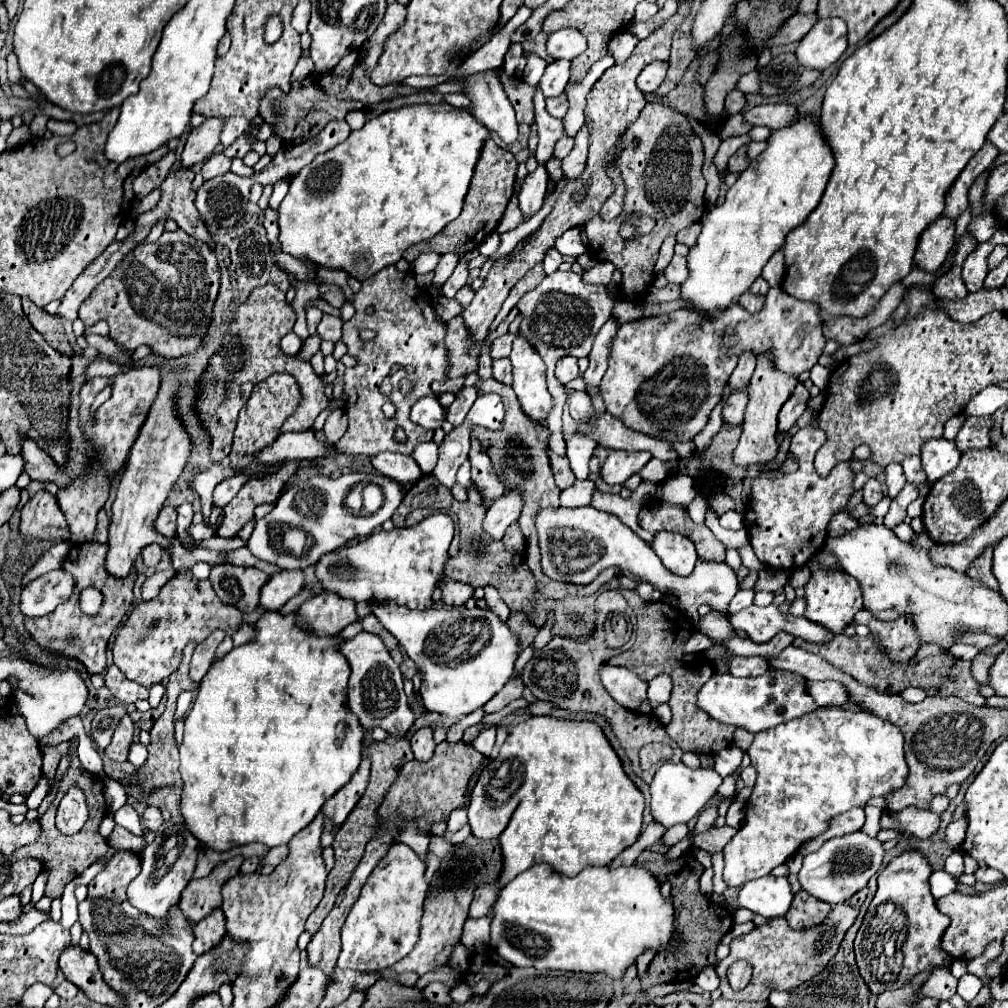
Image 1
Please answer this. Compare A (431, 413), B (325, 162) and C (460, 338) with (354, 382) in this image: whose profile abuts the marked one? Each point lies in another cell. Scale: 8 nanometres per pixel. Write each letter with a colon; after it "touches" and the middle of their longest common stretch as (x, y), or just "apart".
A: touches (417, 423)
B: touches (377, 271)
C: touches (446, 350)

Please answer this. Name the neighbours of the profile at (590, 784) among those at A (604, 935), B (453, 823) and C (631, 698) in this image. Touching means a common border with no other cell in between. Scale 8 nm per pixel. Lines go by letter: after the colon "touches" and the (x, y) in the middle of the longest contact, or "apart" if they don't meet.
A: touches (554, 870)
B: touches (467, 815)
C: apart

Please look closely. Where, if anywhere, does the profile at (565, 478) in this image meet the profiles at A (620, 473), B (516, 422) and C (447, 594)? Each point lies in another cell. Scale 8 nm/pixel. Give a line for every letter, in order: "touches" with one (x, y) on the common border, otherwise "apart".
A: apart
B: touches (551, 471)
C: apart

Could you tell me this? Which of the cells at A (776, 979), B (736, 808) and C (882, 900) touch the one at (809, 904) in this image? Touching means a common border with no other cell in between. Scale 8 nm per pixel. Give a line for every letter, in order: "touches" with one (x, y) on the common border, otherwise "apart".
A: touches (811, 925)
B: apart
C: apart

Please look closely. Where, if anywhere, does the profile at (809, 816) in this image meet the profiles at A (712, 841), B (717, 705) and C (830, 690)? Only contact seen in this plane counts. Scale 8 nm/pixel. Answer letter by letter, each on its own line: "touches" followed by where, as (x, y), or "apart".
A: touches (730, 839)
B: touches (785, 722)
C: touches (830, 705)

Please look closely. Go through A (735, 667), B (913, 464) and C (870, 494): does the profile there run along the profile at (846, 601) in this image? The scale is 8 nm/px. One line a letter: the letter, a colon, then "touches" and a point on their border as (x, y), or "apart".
A: apart
B: apart
C: apart

